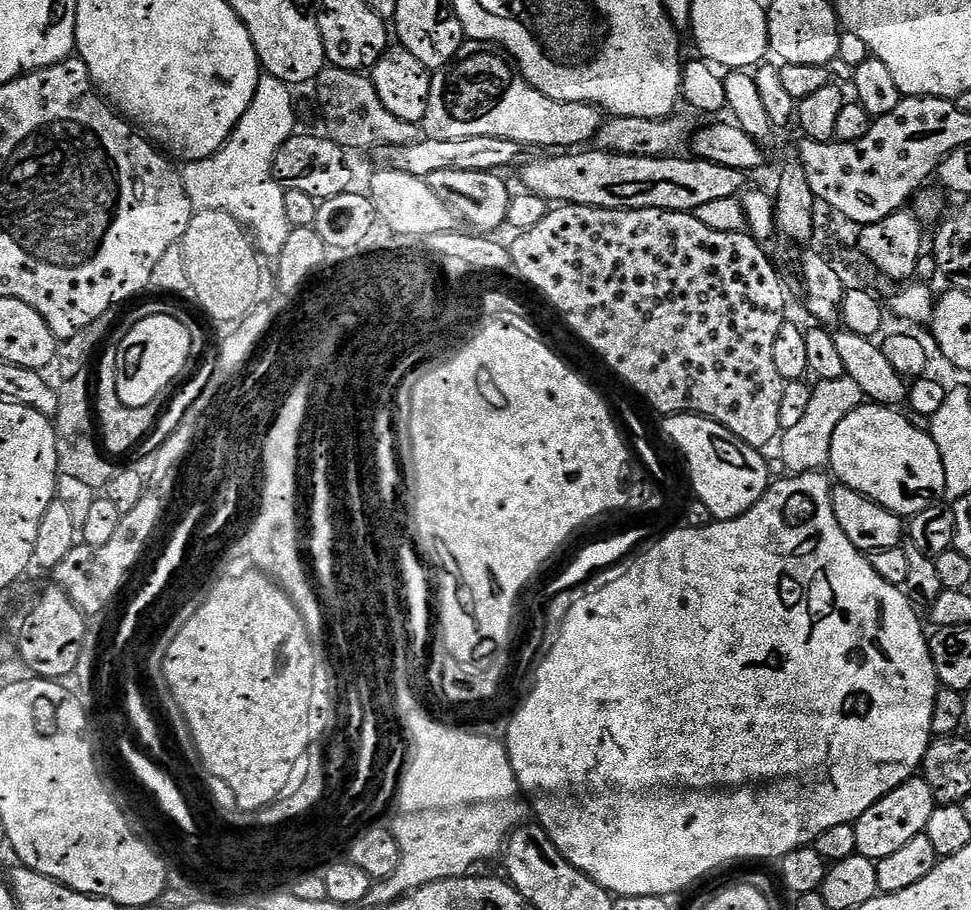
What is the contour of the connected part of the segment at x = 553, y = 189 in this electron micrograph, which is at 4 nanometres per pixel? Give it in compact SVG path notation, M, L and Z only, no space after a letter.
M580 150L575 154L549 155L534 166L526 166L518 178L524 183L523 187L527 191L556 206L581 204L591 208L653 208L663 212L693 214L698 210L698 206L707 206L708 203L719 202L722 198L737 199L745 187L745 173L730 166L718 166L714 162L699 158L676 159L680 158L638 158Z

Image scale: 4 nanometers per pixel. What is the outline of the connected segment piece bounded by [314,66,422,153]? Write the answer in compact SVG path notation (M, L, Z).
M326 66L316 77L315 88L320 112L324 115L323 131L329 140L346 150L353 153L360 152L363 148L385 150L390 147L405 147L421 139L420 124L402 122L402 118L394 118L394 114L390 114L390 110L382 106L382 98L378 98L378 90L371 75Z

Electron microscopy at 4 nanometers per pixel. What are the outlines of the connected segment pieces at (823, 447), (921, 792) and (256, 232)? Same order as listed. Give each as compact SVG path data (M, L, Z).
M849 376L838 379L819 380L813 385L809 406L805 416L793 429L781 433L780 456L787 473L800 475L825 469L830 462L830 446L833 445L834 431L843 418L865 403L858 382Z
M913 778L898 786L890 794L886 794L862 818L856 820L856 833L858 834L857 853L871 860L881 860L889 854L894 854L910 842L910 838L924 835L926 826L930 822L930 814L937 808L934 794L923 778Z
M267 74L261 75L246 114L242 114L238 126L228 137L227 142L210 158L187 161L180 173L193 209L196 212L218 210L230 214L239 224L244 225L250 233L259 255L264 258L267 256L277 258L282 254L282 248L293 230L289 219L286 218L283 201L285 189L281 188L277 182L274 170L278 150L282 150L282 146L297 131L296 104L292 101L292 92L293 89L286 82Z

